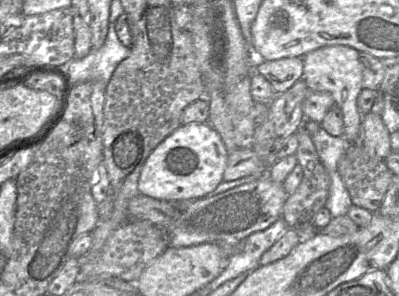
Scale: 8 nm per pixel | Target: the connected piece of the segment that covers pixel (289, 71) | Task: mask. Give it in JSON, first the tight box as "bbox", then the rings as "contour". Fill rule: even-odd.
{"bbox":[254,57,303,95],"contour":[[[298,57],[264,61],[254,72],[260,73],[272,86],[277,95],[294,86],[303,76],[303,59]]]}

